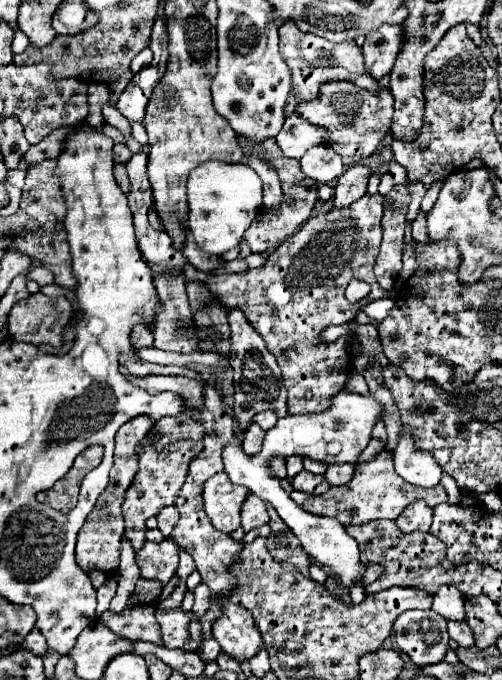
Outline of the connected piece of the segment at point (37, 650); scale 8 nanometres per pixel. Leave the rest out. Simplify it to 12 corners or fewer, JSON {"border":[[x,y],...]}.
{"border":[[36,628],[24,638],[20,648],[36,656],[48,650],[44,636]]}

